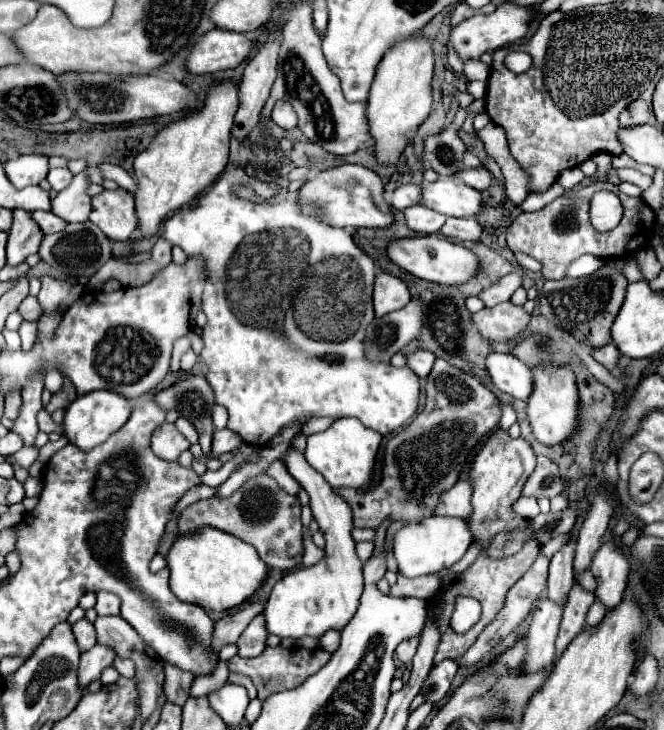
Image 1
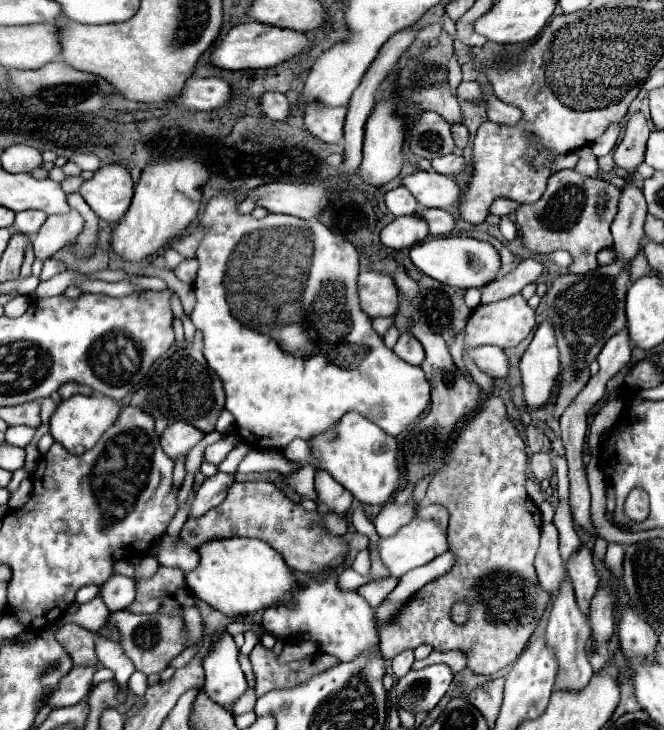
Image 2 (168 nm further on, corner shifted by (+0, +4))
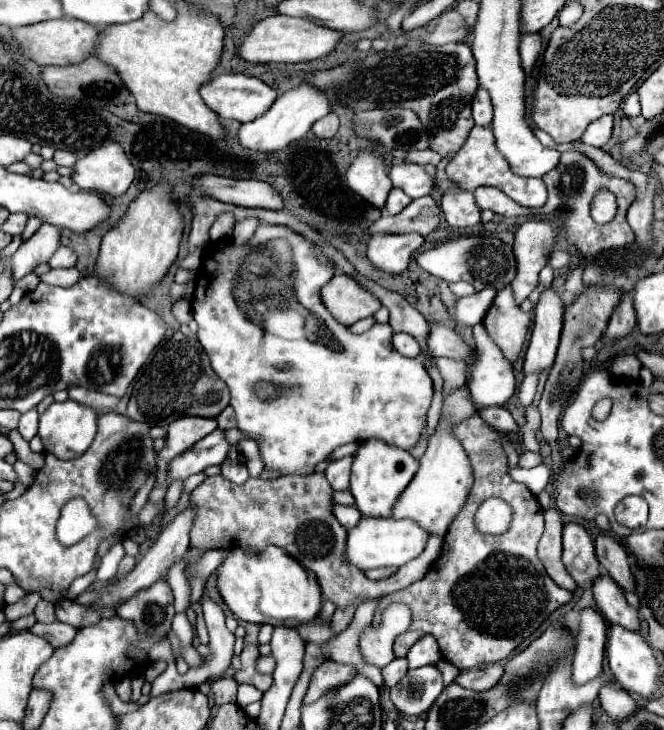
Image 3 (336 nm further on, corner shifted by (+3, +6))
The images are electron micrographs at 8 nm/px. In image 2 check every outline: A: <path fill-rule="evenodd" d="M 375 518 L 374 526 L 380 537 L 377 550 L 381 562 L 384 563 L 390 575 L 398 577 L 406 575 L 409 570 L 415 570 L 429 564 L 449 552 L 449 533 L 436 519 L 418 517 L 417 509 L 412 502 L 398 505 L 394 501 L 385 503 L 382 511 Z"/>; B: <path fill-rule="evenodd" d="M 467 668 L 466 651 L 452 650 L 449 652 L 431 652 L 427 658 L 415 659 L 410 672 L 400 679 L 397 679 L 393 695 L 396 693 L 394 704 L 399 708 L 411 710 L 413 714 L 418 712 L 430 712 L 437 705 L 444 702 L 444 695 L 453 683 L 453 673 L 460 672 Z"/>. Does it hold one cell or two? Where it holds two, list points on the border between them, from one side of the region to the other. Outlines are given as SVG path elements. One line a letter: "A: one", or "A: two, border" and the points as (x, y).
A: two, border (417, 515), (402, 525), (390, 537), (380, 538)
B: two, border (410, 669), (419, 669), (441, 662), (452, 673)

